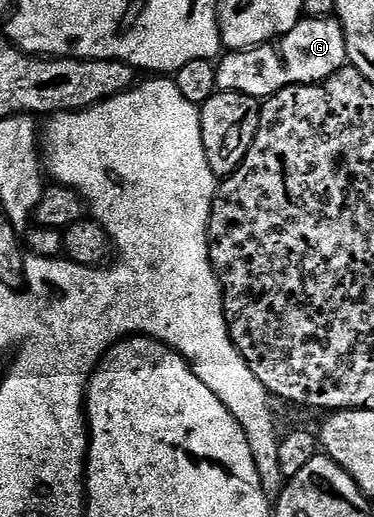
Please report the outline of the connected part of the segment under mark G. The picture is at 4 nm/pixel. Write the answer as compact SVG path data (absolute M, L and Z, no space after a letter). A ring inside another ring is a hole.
M308 16L276 41L225 53L216 67L216 84L220 90L237 90L257 100L267 100L285 86L322 82L337 70L345 69L347 62L348 49L339 21L332 16Z

